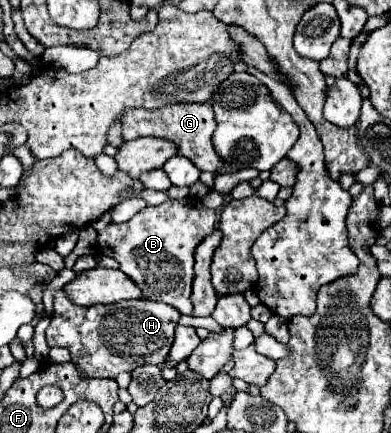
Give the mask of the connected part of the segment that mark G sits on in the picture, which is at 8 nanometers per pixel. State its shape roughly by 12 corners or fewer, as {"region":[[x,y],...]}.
{"region":[[211,103],[127,109],[123,141],[161,137],[219,173]]}

